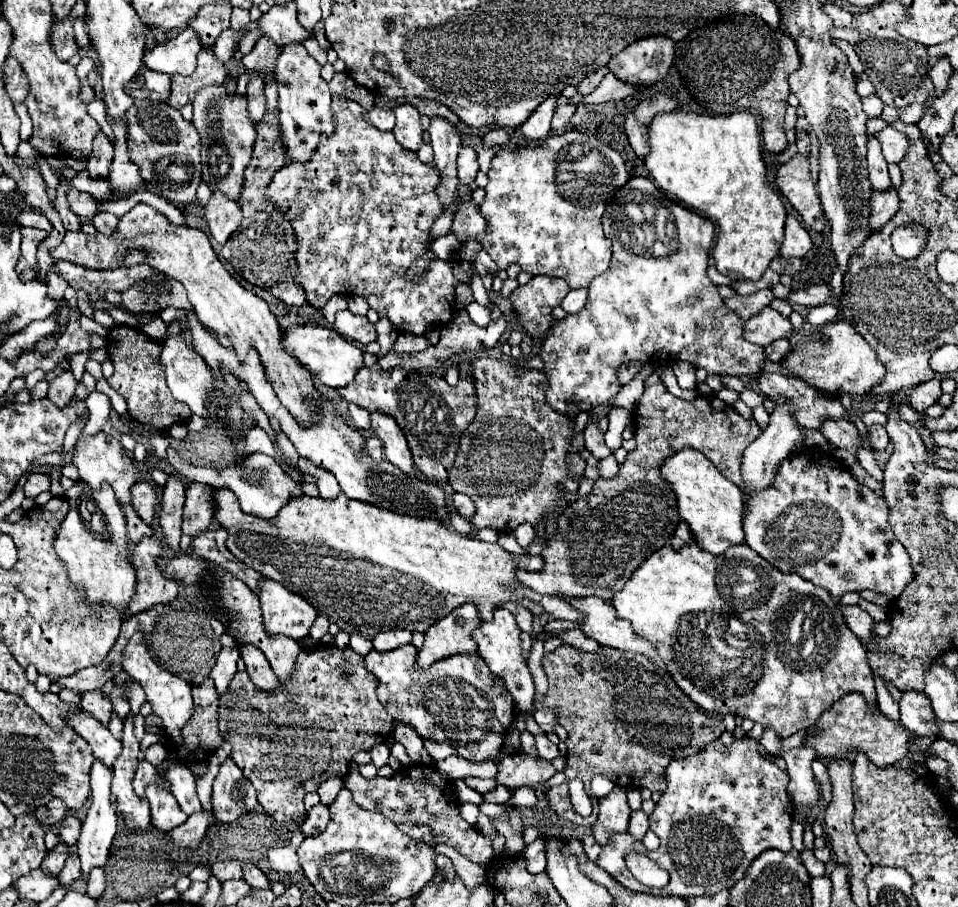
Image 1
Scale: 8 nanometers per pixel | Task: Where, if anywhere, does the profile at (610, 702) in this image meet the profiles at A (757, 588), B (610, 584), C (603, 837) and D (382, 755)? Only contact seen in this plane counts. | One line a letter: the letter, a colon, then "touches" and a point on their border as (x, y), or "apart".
A: touches (681, 689)
B: apart
C: touches (597, 815)
D: apart

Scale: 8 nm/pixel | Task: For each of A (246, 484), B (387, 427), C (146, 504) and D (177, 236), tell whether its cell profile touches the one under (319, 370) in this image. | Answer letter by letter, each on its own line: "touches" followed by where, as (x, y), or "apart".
A: apart
B: apart
C: apart
D: touches (291, 355)

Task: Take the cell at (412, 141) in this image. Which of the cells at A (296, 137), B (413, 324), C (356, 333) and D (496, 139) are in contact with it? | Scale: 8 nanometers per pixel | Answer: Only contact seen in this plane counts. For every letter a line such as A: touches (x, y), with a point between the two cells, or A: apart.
A: apart
B: touches (400, 144)
C: apart
D: apart

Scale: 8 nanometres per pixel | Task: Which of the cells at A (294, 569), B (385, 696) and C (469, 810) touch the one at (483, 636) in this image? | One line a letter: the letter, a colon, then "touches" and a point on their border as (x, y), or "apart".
A: touches (492, 613)
B: touches (487, 665)
C: apart

